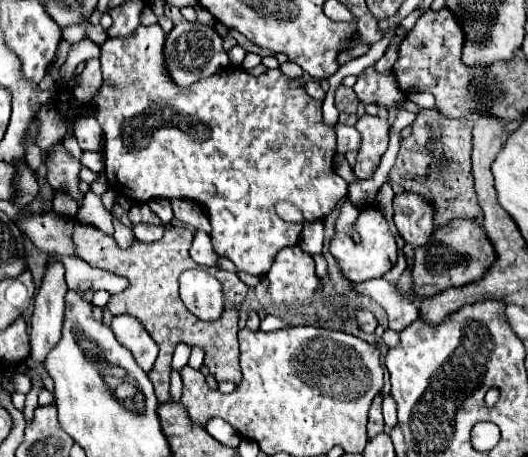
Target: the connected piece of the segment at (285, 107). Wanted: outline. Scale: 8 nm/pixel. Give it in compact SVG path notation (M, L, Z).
M139 25L137 31L131 35L131 37L115 37L115 39L107 39L103 45L101 45L101 71L103 71L103 87L87 101L87 103L81 103L75 99L73 91L57 91L57 99L55 99L55 107L59 111L61 117L69 119L69 121L75 121L81 111L89 105L95 109L95 119L99 121L101 129L103 129L103 139L105 139L105 147L103 147L103 159L105 159L105 173L107 173L107 179L109 179L109 185L113 191L117 191L119 195L125 195L127 199L131 201L137 201L137 203L145 203L153 197L163 197L163 199L175 199L175 197L183 197L183 199L191 199L199 205L205 207L207 211L207 217L209 223L213 227L211 231L211 243L215 245L215 251L221 255L221 257L229 257L237 271L243 271L243 273L249 273L249 275L265 275L271 265L273 265L273 259L275 255L283 249L283 247L289 247L289 245L295 245L299 241L299 235L301 235L301 223L287 223L277 215L275 211L275 205L279 201L289 201L293 205L297 205L305 217L305 221L317 221L317 219L323 219L327 217L335 205L347 195L347 181L341 179L335 169L333 169L333 155L335 155L335 133L331 127L327 127L323 123L323 117L321 117L321 101L315 101L311 99L305 89L303 89L303 77L299 79L287 79L279 69L269 69L267 73L259 75L259 77L253 77L245 71L231 71L231 73L217 73L213 77L207 77L205 81L197 81L189 87L179 87L171 77L169 73L165 71L165 33L159 25L149 25L149 27L143 27Z

